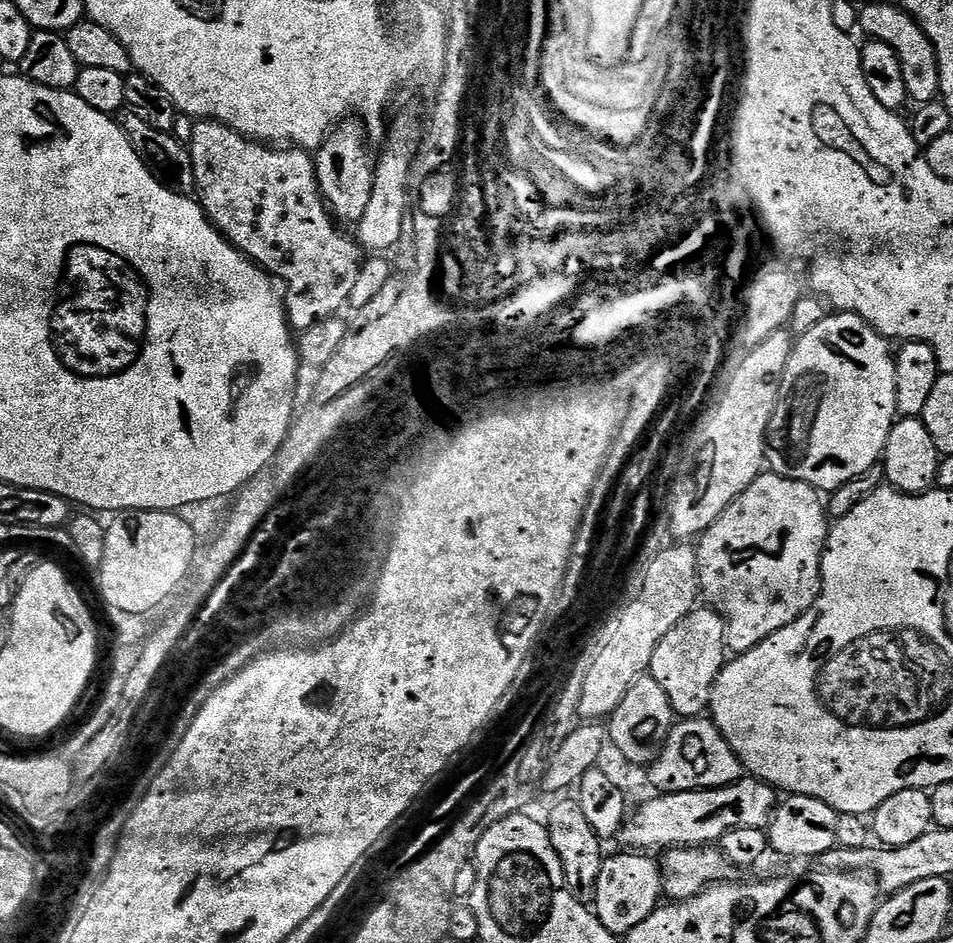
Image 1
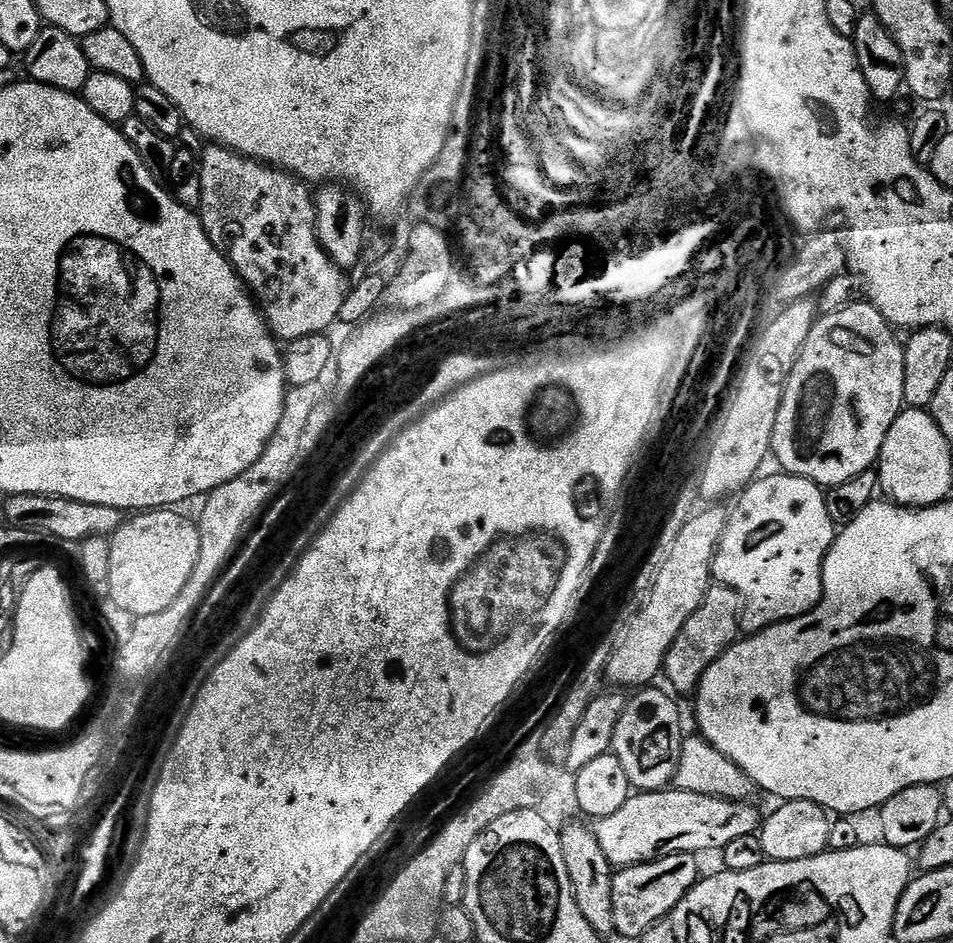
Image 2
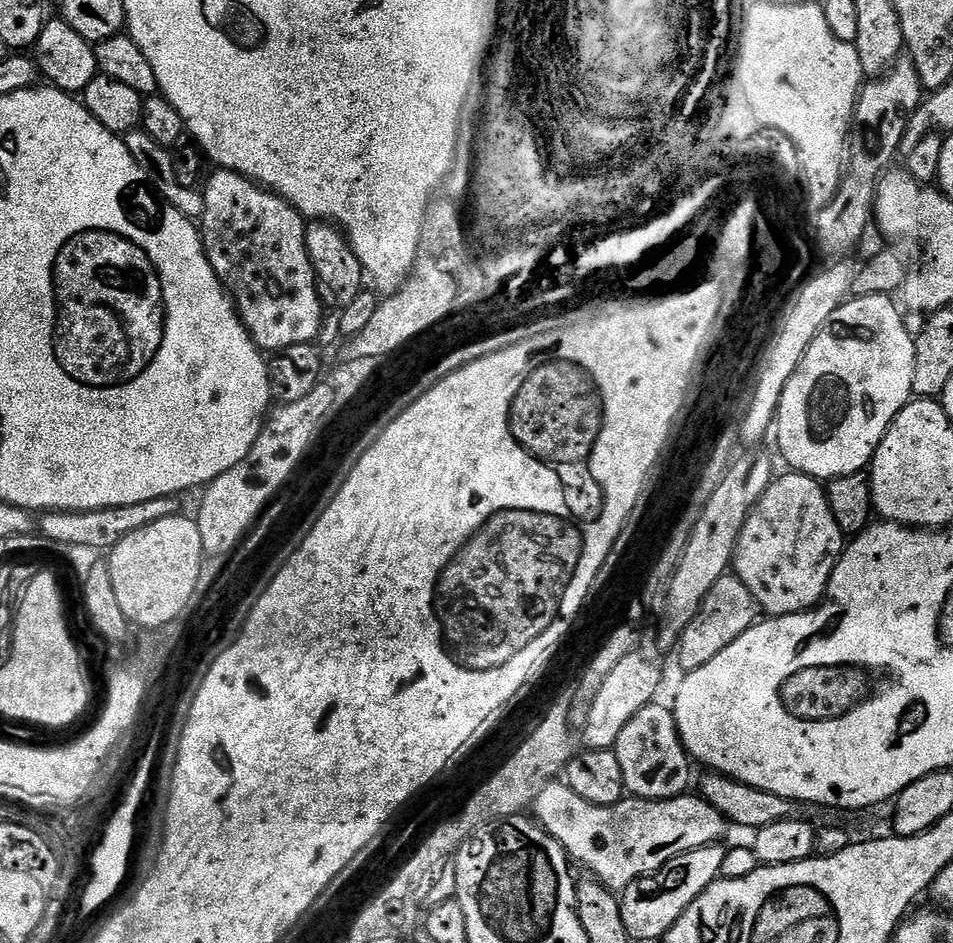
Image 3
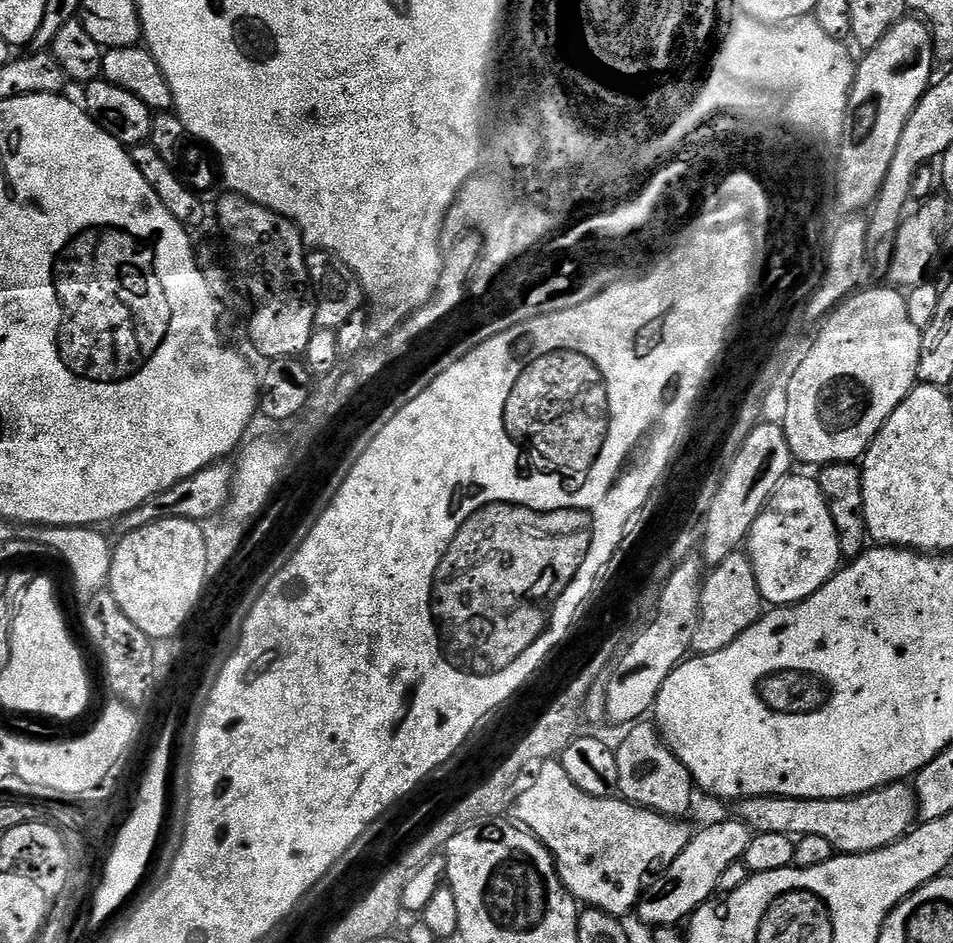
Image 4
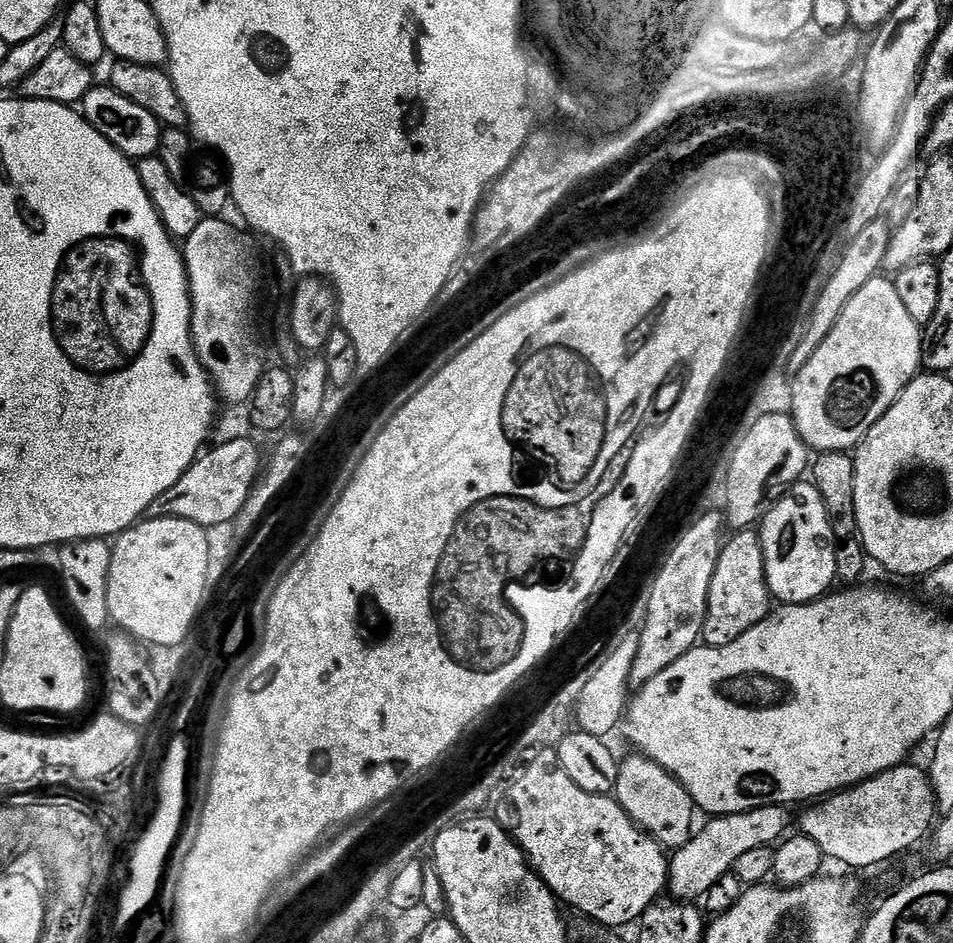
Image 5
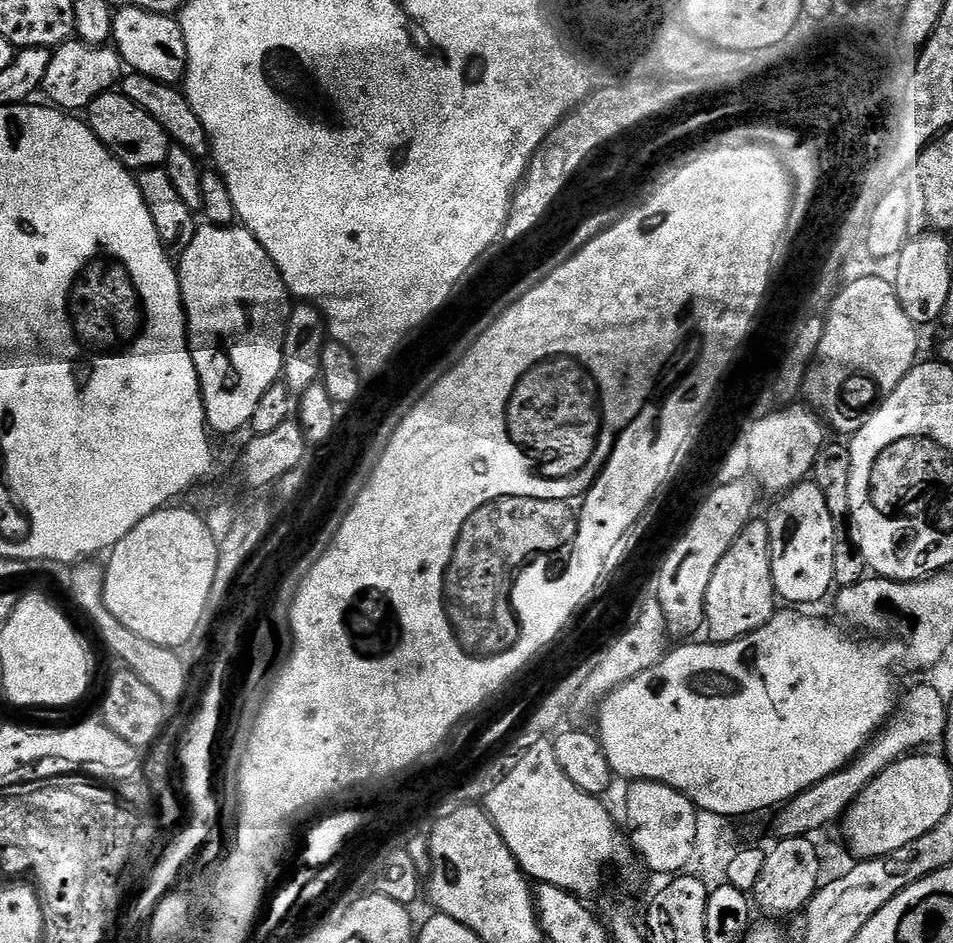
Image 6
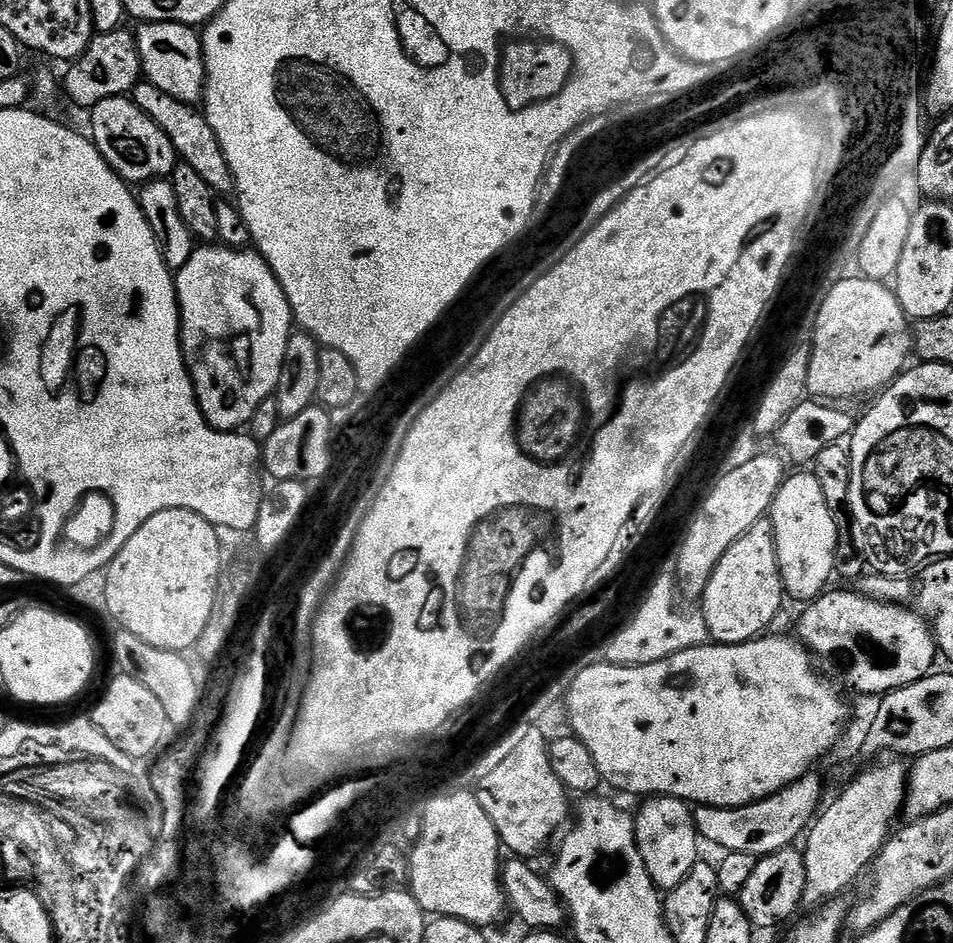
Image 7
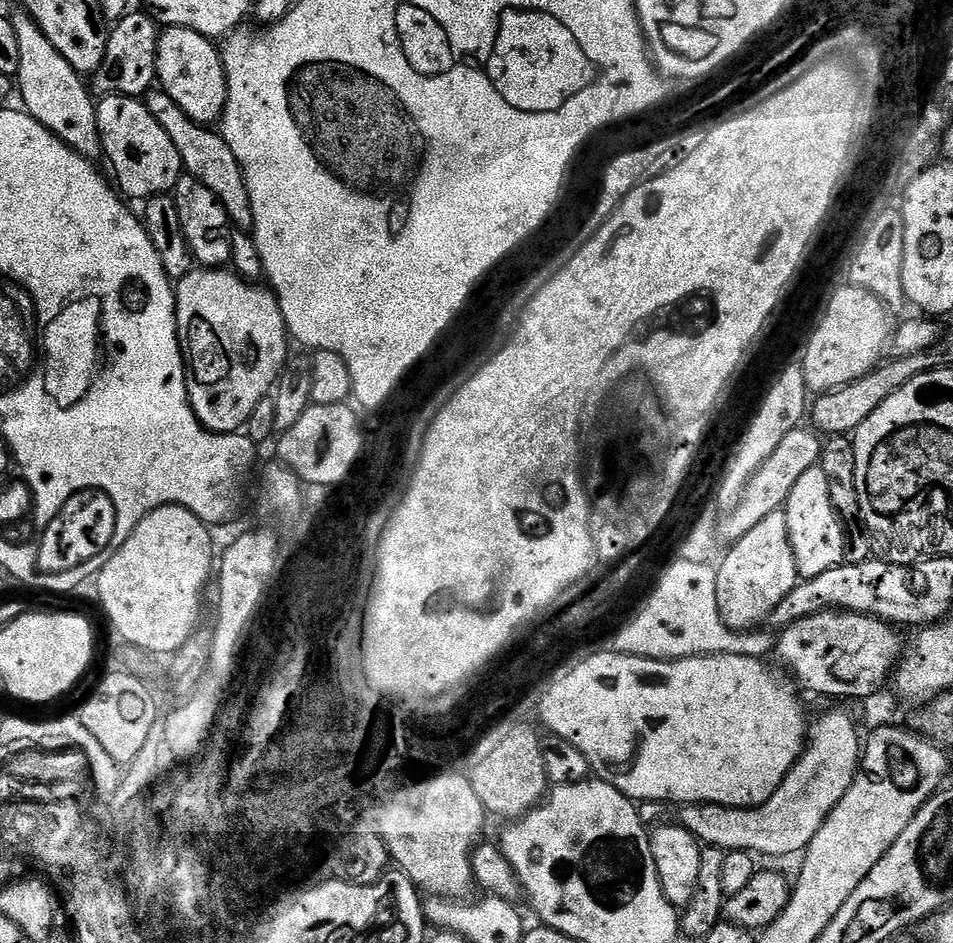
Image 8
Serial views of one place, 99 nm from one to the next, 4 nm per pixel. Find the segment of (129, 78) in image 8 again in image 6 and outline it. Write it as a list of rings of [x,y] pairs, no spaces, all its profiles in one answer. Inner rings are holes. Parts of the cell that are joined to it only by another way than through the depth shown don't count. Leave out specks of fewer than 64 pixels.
[[[73,38],[53,51],[42,92],[52,99],[49,101],[55,107],[69,114],[80,114],[87,110],[102,93],[113,91],[125,72],[126,65],[120,59],[115,47],[90,46]]]

